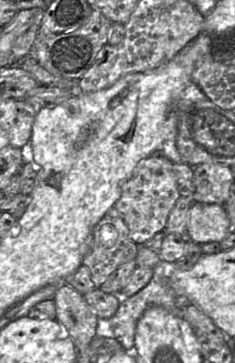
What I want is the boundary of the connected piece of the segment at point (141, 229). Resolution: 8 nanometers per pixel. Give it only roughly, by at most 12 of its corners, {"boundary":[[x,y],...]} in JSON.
{"boundary":[[140,160],[114,206],[143,245],[180,197],[173,164]]}

